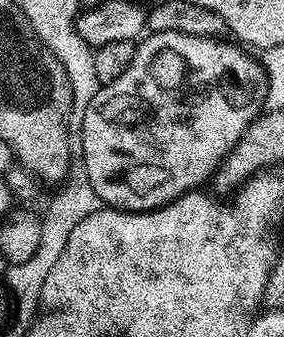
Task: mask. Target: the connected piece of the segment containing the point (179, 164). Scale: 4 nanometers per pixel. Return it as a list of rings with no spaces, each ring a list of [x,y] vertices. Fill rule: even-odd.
[[[147,37],[142,40],[147,46],[141,41],[136,45],[135,53],[139,58],[133,56],[135,66],[129,64],[129,68],[125,68],[125,72],[109,84],[111,90],[107,90],[107,94],[97,92],[99,98],[93,96],[95,106],[89,106],[91,110],[85,108],[83,125],[85,163],[94,191],[108,207],[132,212],[157,210],[183,194],[198,191],[202,187],[199,185],[222,167],[228,150],[235,147],[237,140],[241,140],[252,120],[259,117],[264,109],[259,98],[267,101],[263,86],[255,86],[255,90],[251,90],[251,106],[243,106],[239,98],[223,102],[219,94],[204,94],[202,91],[187,94],[183,91],[183,74],[176,69],[179,66],[176,53],[159,54],[163,38],[155,37],[155,42],[150,42]],[[159,78],[176,78],[177,81],[174,88],[165,88]]]

